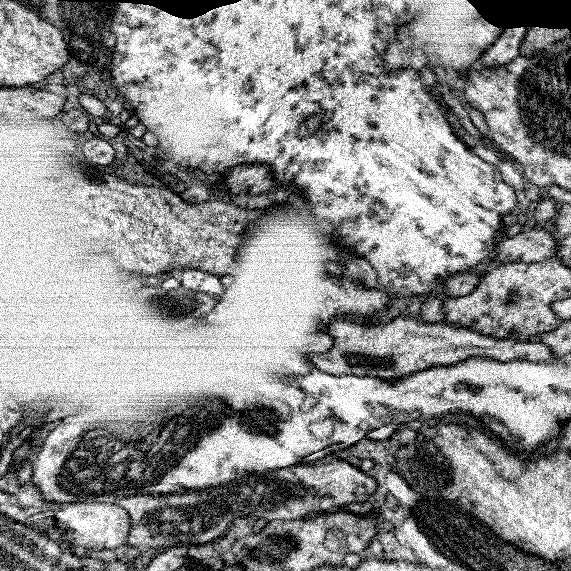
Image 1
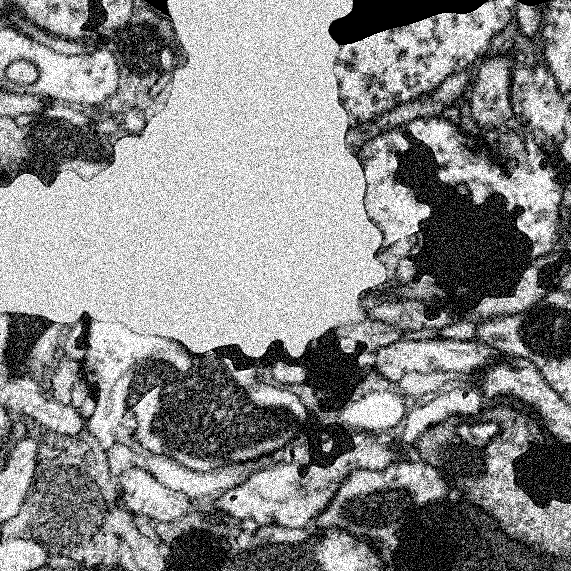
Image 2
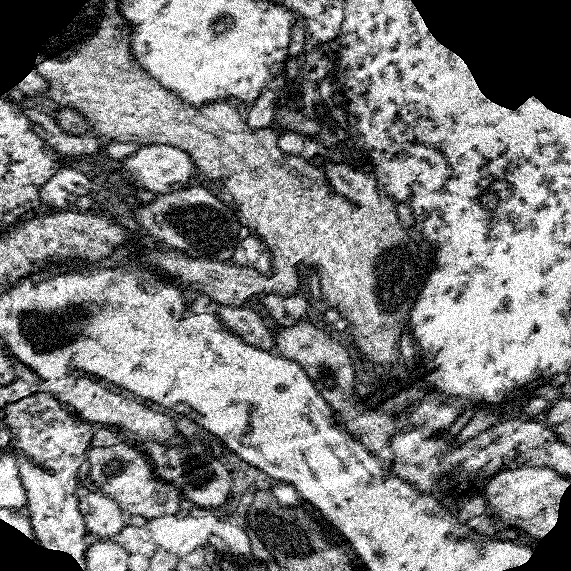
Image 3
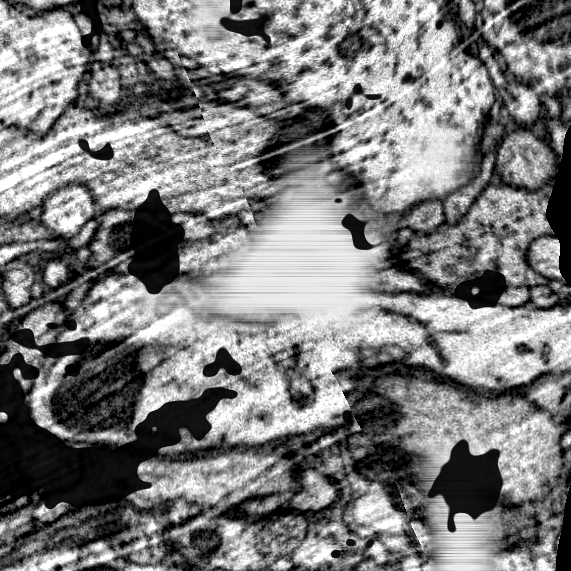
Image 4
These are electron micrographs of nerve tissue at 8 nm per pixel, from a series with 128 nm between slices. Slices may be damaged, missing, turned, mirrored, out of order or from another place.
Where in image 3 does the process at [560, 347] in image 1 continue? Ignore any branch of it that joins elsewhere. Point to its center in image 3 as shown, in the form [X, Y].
[484, 524]

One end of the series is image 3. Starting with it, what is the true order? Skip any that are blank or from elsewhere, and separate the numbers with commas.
3, 4, 1, 2

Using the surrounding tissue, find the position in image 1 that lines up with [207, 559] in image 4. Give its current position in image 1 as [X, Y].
[279, 563]

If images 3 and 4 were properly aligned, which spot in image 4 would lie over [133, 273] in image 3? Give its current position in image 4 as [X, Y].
[111, 315]

